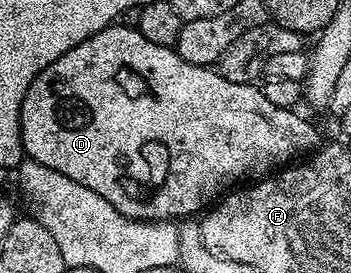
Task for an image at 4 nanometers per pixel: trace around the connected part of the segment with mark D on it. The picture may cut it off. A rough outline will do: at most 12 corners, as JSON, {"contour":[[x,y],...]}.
{"contour":[[118,23],[35,76],[30,160],[133,221],[321,145]]}

